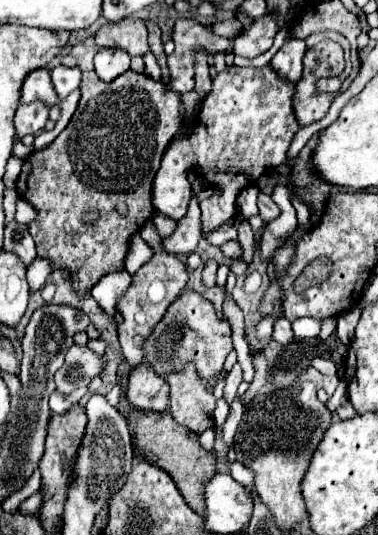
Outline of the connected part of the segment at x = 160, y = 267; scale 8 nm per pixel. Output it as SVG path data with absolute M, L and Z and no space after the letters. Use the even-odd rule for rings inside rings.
M148 222L140 230L140 236L154 250L154 256L132 274L132 284L128 286L128 290L116 302L116 310L124 318L124 322L118 326L118 342L122 346L126 362L132 368L138 366L144 360L142 350L144 350L146 338L150 336L150 330L162 320L162 316L168 310L168 306L172 304L172 300L176 300L180 296L180 292L184 290L184 286L188 282L186 264L176 254L168 254L164 250L164 246L162 246L164 238L158 234L158 230L154 228L152 222Z

